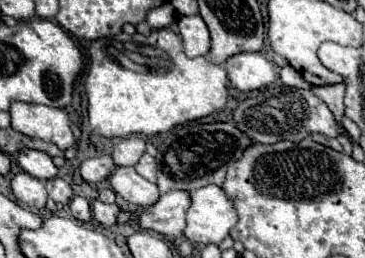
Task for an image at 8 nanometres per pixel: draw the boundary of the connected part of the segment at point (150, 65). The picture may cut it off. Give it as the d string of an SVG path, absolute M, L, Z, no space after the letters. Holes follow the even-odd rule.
M156 29L152 35L118 33L96 39L88 47L88 119L102 137L126 137L132 133L156 135L176 125L208 117L226 105L226 69L206 57L188 59L180 35ZM126 49L126 51L112 51Z

